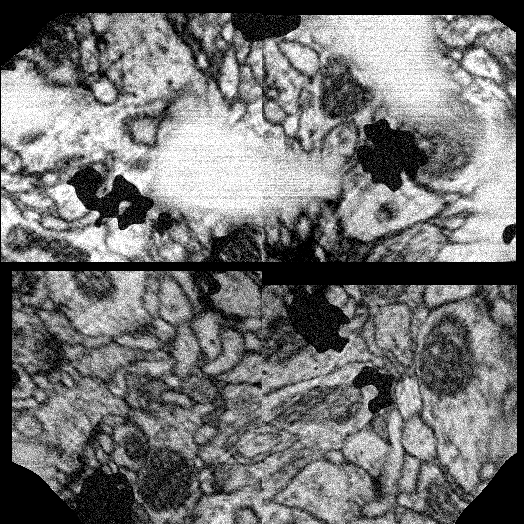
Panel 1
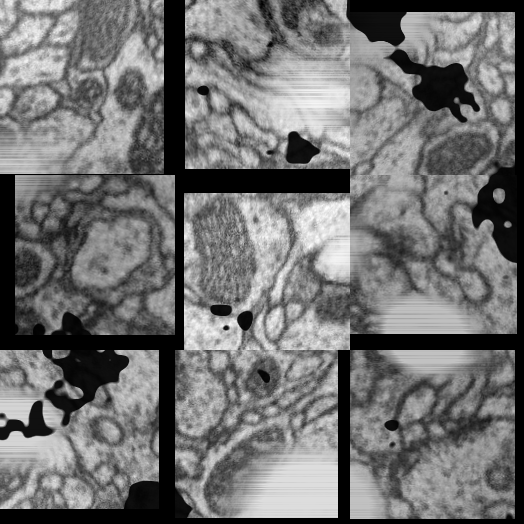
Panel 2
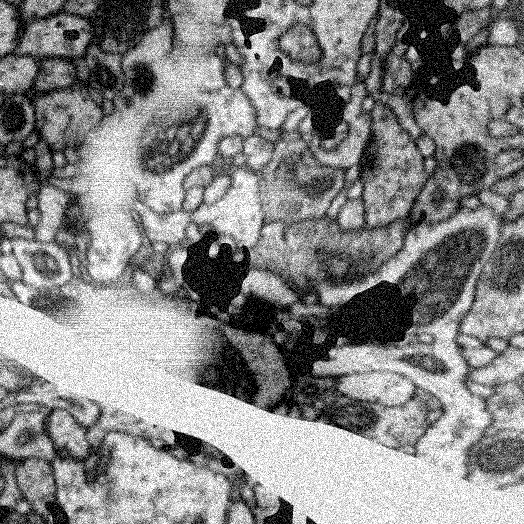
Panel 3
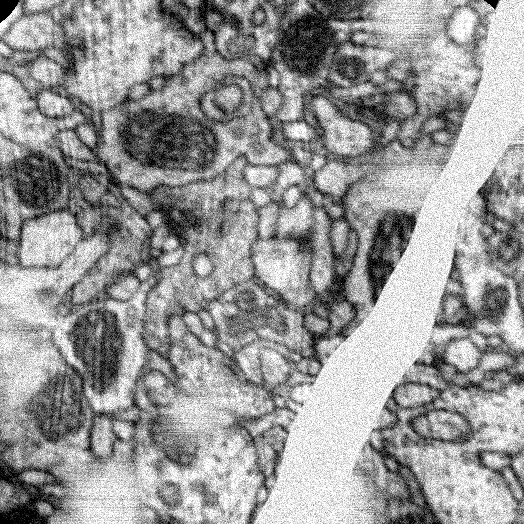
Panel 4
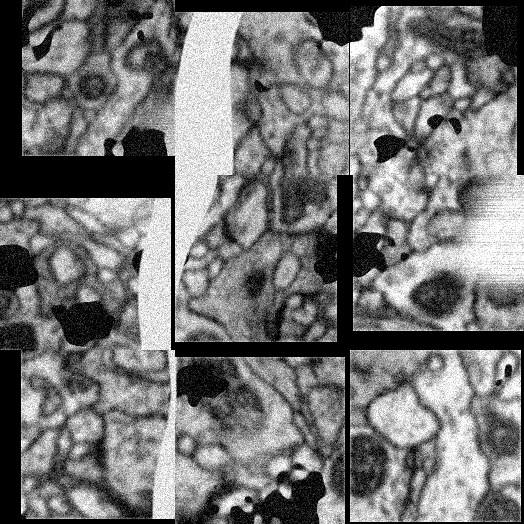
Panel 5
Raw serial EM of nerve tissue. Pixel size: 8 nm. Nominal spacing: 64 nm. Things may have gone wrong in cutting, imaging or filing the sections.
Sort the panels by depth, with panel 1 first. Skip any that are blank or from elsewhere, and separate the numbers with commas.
1, 5, 4, 3, 2

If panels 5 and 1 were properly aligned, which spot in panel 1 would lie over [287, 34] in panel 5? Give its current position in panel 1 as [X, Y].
[96, 129]

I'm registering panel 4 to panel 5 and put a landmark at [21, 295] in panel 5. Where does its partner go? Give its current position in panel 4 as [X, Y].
[348, 91]

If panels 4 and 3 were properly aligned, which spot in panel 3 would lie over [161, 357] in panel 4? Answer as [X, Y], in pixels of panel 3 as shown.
[406, 216]

